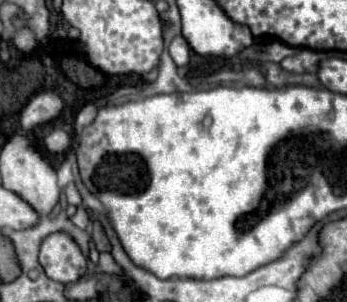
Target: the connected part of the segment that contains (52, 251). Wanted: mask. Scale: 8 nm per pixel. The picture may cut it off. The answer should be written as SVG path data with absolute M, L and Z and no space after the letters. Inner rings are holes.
M65 231L51 233L41 245L41 265L49 279L59 283L79 281L87 271L87 259L81 253L79 245Z

